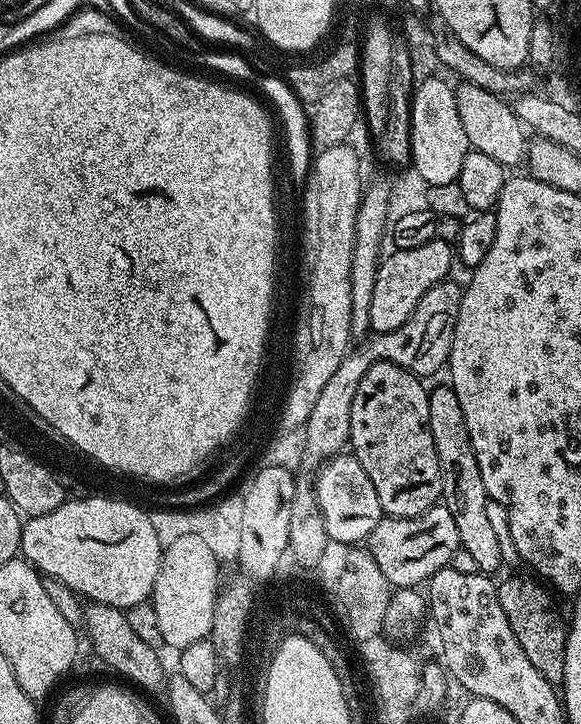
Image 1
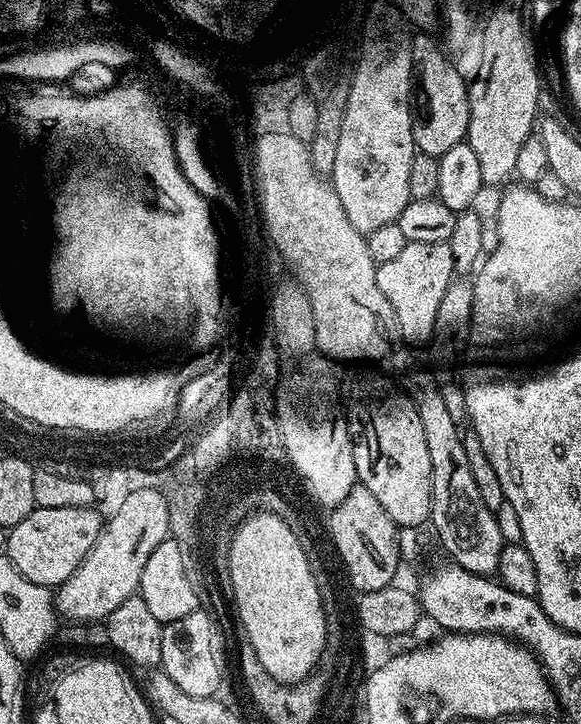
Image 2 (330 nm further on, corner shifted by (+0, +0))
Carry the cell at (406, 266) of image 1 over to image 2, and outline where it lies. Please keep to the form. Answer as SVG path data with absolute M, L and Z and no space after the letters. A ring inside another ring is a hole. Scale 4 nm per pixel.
M434 242L408 243L406 250L401 250L393 260L378 265L378 287L382 289L382 294L386 294L390 306L394 306L394 318L398 318L398 330L405 344L427 345L431 341L438 305L442 303L442 294L446 294L446 286L450 286L454 279L455 270L450 246Z

